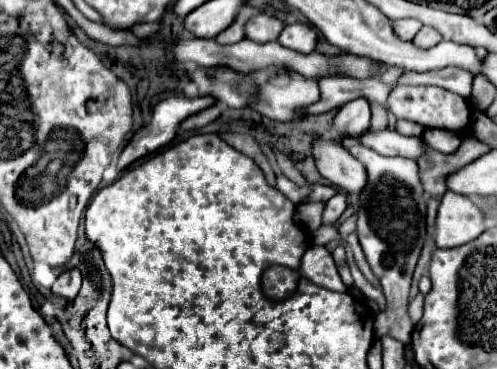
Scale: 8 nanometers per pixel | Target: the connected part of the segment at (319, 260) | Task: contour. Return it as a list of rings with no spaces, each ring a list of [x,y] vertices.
[[[312,245],[306,250],[299,271],[301,276],[315,282],[317,286],[329,288],[333,292],[347,292],[347,286],[337,274],[333,257],[325,246]]]

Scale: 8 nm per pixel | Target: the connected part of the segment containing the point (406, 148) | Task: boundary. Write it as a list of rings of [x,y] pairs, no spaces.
[[[395,130],[365,132],[361,138],[357,138],[357,142],[373,148],[383,156],[403,156],[417,160],[425,152],[421,136],[403,136]]]

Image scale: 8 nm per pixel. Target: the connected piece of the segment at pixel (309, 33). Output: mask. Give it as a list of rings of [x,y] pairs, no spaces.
[[[293,22],[293,24],[287,24],[283,28],[283,32],[279,34],[277,40],[287,48],[293,48],[301,54],[309,54],[309,52],[315,50],[317,32],[303,22]]]

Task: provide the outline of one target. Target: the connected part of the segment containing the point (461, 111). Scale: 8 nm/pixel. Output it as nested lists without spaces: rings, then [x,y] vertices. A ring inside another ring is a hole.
[[[395,86],[389,94],[387,106],[397,118],[417,122],[425,128],[441,128],[449,132],[467,132],[469,128],[469,116],[471,110],[467,106],[467,100],[455,92],[437,88],[437,86]]]

